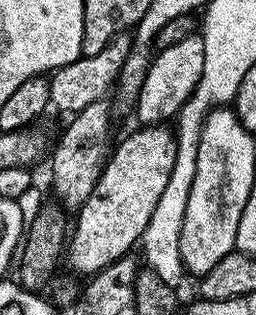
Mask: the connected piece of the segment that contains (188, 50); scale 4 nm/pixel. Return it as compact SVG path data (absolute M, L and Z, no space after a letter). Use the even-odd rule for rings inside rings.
M197 34L190 38L182 38L182 42L174 42L174 46L159 49L152 57L152 65L148 68L146 82L142 82L142 90L136 99L134 116L144 126L160 126L168 119L179 117L180 108L192 96L198 86L198 78L202 78L202 62L204 61L204 38Z

